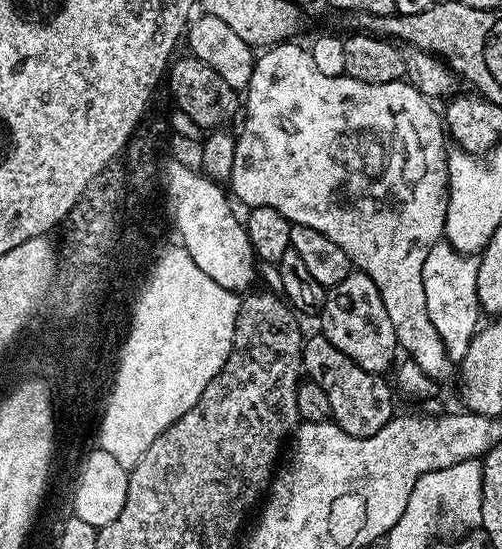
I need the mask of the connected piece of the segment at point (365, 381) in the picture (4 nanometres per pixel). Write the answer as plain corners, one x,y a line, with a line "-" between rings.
307,336
302,343
302,367
305,376
319,384
328,395
328,402
331,403
330,416
334,424
353,437
376,435
376,431
387,425
396,413
391,382
389,385
385,376
364,371
364,367
348,359
348,355
337,349
326,336
317,336

